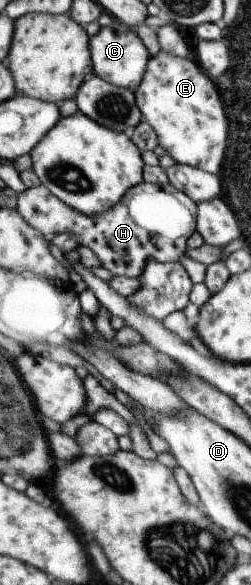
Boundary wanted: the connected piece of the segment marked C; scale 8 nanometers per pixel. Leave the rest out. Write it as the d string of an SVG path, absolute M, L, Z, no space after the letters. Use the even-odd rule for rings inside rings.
M112 17L112 24L103 27L90 40L91 54L94 60L93 74L99 75L118 87L139 88L147 72L149 60L149 50L143 44L143 40L137 36L137 32L122 23L117 18Z

